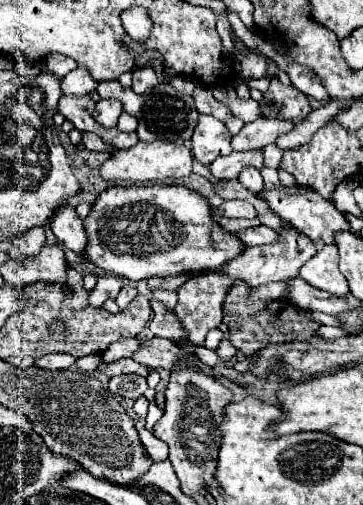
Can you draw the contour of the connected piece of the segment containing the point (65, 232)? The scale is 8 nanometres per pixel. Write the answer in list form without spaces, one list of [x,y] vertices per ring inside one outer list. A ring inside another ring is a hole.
[[[62,206],[60,210],[56,210],[56,218],[52,218],[50,228],[60,244],[74,250],[76,254],[84,254],[88,238],[86,238],[82,220],[78,218],[72,206]]]

